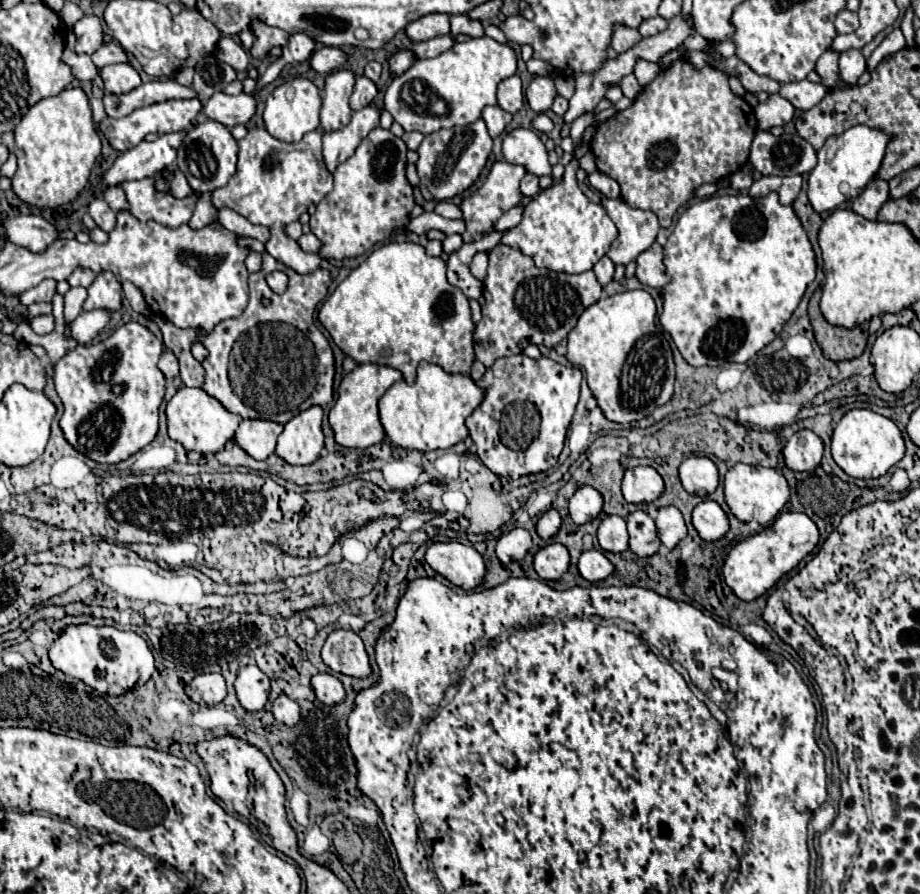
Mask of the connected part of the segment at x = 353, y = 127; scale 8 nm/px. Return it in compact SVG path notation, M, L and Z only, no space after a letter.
M368 105L352 113L352 121L332 133L324 133L324 163L330 173L344 163L360 145L360 141L378 125L380 113L374 105Z

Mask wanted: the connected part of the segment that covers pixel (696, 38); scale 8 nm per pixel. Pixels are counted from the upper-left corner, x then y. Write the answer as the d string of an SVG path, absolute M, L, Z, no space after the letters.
M694 33L694 35L690 35L686 41L684 41L684 45L682 45L682 49L684 51L706 51L710 47L710 41L706 41L702 35L698 35L698 33Z

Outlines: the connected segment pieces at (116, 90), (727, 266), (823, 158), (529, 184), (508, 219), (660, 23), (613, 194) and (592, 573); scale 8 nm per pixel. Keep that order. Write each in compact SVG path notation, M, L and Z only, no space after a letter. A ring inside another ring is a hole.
M118 63L118 65L106 65L100 71L100 77L104 81L104 89L108 93L120 95L120 93L128 93L132 89L136 89L142 81L140 75L136 73L136 69L128 63Z
M738 193L738 195L712 195L706 199L700 199L698 203L690 205L678 219L672 235L668 237L668 243L664 247L664 265L666 265L666 275L670 277L668 285L662 289L662 299L664 299L664 309L660 313L660 325L664 331L672 337L674 345L682 353L682 357L690 365L708 365L708 367L718 367L724 363L746 363L752 355L756 355L762 347L772 343L778 333L782 331L784 323L790 319L794 313L796 305L800 303L806 285L814 281L816 277L816 257L812 251L812 245L806 237L806 231L802 229L796 213L792 211L790 205L780 205L778 195L770 193L768 197L762 199L752 199L748 193Z
M856 125L844 131L842 135L832 135L826 139L824 147L818 151L818 165L810 171L808 177L808 199L810 205L822 213L822 211L832 211L838 205L846 201L848 195L858 197L868 181L876 175L884 151L888 145L890 137L878 129L870 129L866 125Z
M526 173L526 175L522 177L522 181L520 181L520 191L522 191L524 197L534 197L534 195L540 191L540 187L538 187L538 177Z
M518 205L518 207L510 209L508 213L504 213L504 215L500 217L500 221L496 223L496 227L494 227L494 229L504 231L504 229L512 229L512 227L516 227L516 225L520 223L520 219L522 219L522 211L524 211L524 207L522 207L522 205Z
M652 17L652 19L644 21L644 23L638 27L638 31L640 31L642 37L652 37L652 35L664 31L666 27L668 27L668 21L666 21L664 17Z
M594 171L592 175L588 175L588 179L590 179L590 185L594 189L598 189L602 195L606 195L608 199L618 199L620 197L620 187L612 177L608 177L600 171Z
M588 549L582 553L578 569L584 579L588 579L590 583L598 583L598 581L604 581L606 577L612 575L614 565L604 557L604 553Z

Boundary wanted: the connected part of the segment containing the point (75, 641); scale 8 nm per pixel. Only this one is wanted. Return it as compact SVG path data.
M110 625L66 627L50 647L50 661L62 673L84 681L98 693L110 695L124 695L126 691L144 685L156 671L152 651L140 635L132 631L118 631L116 627Z

